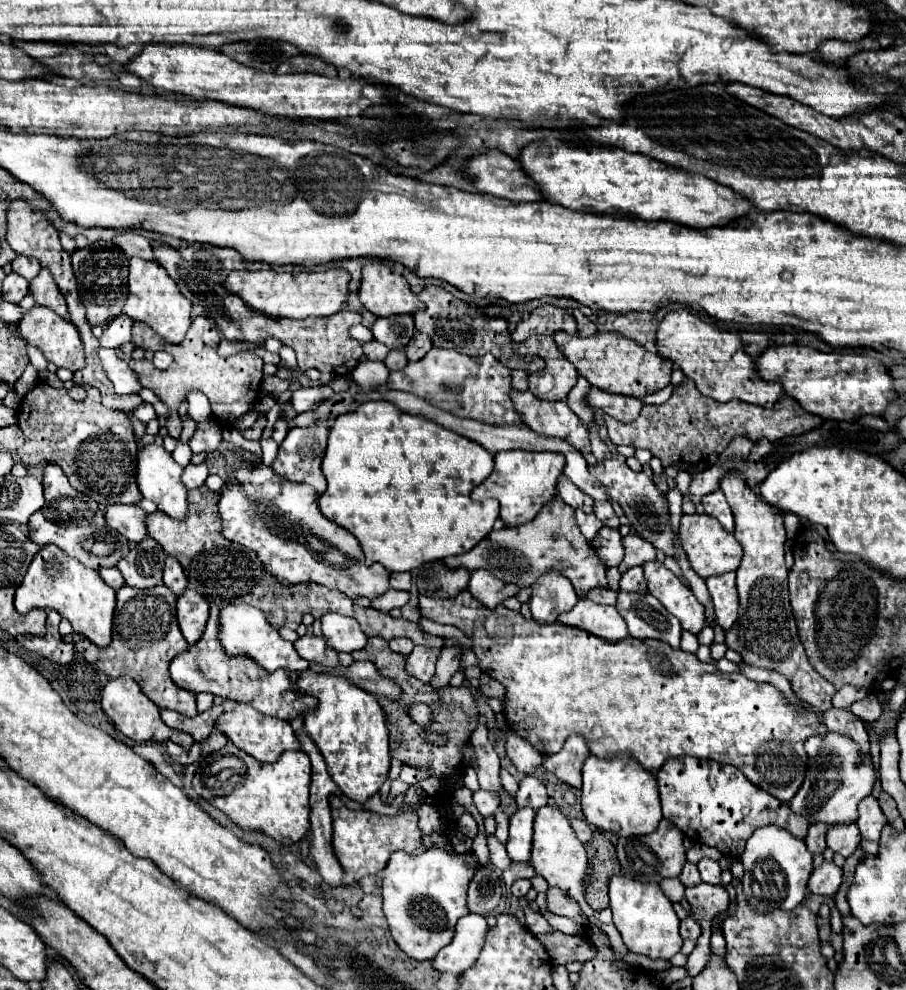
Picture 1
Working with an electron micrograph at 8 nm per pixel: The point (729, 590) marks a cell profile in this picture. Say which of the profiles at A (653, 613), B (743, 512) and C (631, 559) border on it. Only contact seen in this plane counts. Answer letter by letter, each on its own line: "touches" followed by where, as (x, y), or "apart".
A: apart
B: touches (738, 602)
C: apart

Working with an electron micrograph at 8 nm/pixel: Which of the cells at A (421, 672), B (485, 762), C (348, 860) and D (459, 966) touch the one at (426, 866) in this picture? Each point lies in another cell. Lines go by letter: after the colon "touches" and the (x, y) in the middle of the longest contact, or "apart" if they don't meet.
A: apart
B: apart
C: touches (399, 850)
D: touches (452, 937)

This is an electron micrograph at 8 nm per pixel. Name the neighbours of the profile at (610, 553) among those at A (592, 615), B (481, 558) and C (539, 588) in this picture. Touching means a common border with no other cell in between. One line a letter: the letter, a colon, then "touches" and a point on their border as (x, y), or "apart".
A: apart
B: touches (598, 556)
C: apart

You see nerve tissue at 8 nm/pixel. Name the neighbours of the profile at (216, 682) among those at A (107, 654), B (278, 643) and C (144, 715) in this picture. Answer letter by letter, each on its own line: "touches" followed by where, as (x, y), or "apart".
A: touches (173, 680)
B: touches (244, 653)
C: apart

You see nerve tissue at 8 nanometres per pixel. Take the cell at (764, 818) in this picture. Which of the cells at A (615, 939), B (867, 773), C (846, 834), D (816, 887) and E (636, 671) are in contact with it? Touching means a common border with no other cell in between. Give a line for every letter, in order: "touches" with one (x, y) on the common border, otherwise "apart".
A: apart
B: touches (798, 815)
C: apart
D: apart
E: touches (732, 766)

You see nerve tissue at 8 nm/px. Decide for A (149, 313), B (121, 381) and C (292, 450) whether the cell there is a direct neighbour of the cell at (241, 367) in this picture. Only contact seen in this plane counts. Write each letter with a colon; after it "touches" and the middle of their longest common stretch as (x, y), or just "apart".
A: touches (185, 334)
B: touches (134, 373)
C: apart

